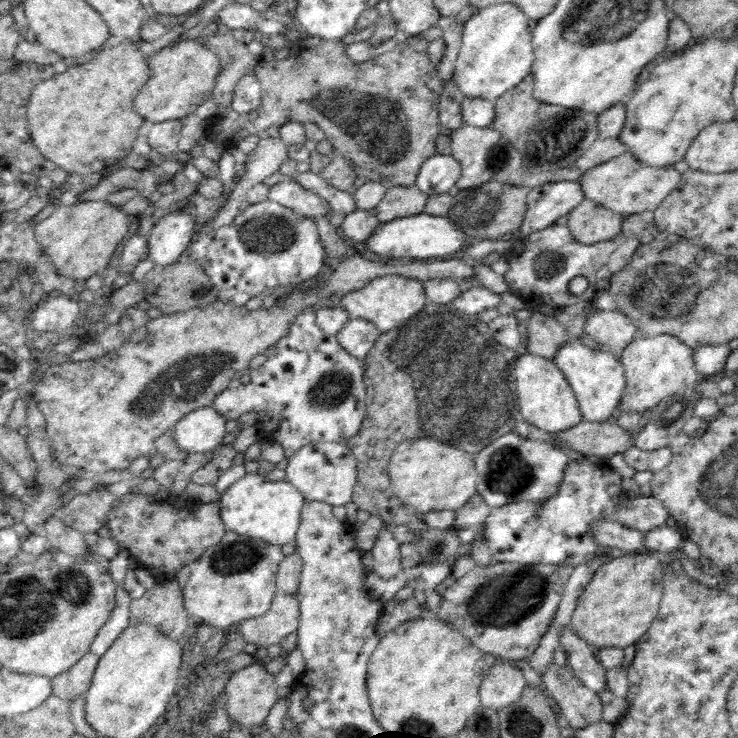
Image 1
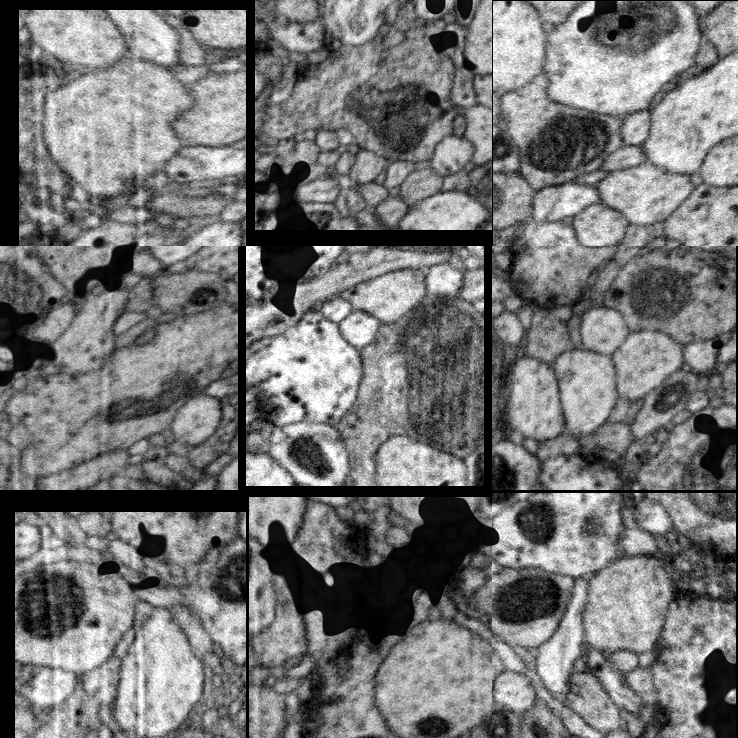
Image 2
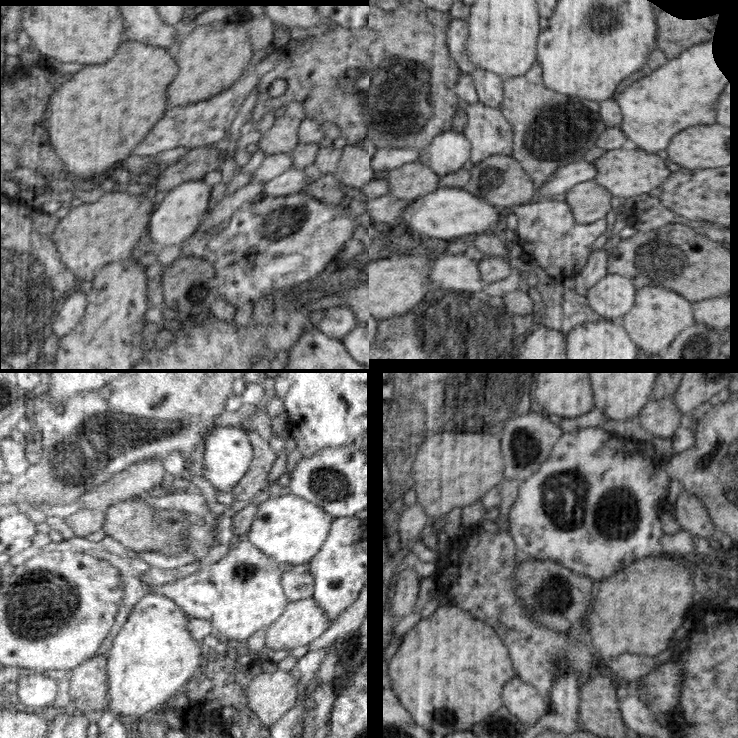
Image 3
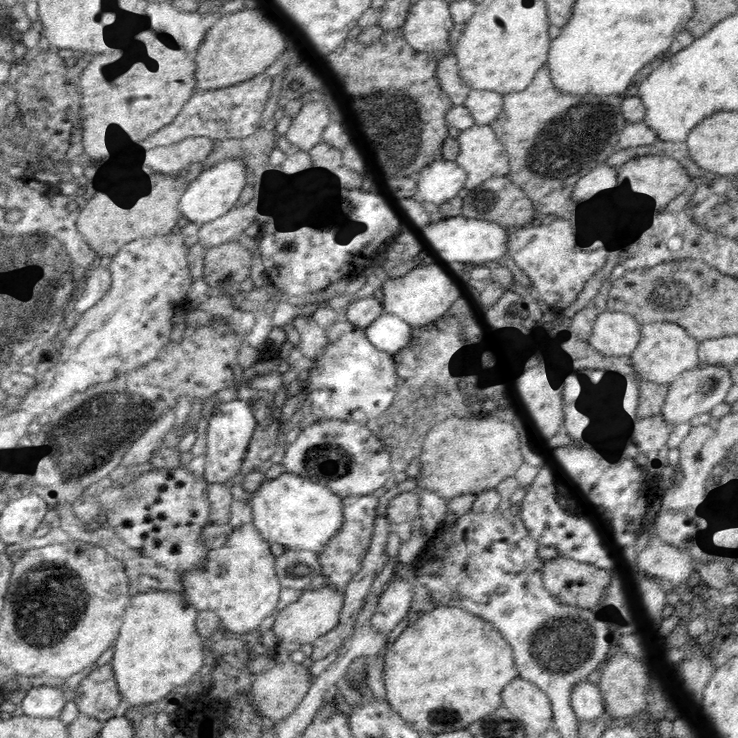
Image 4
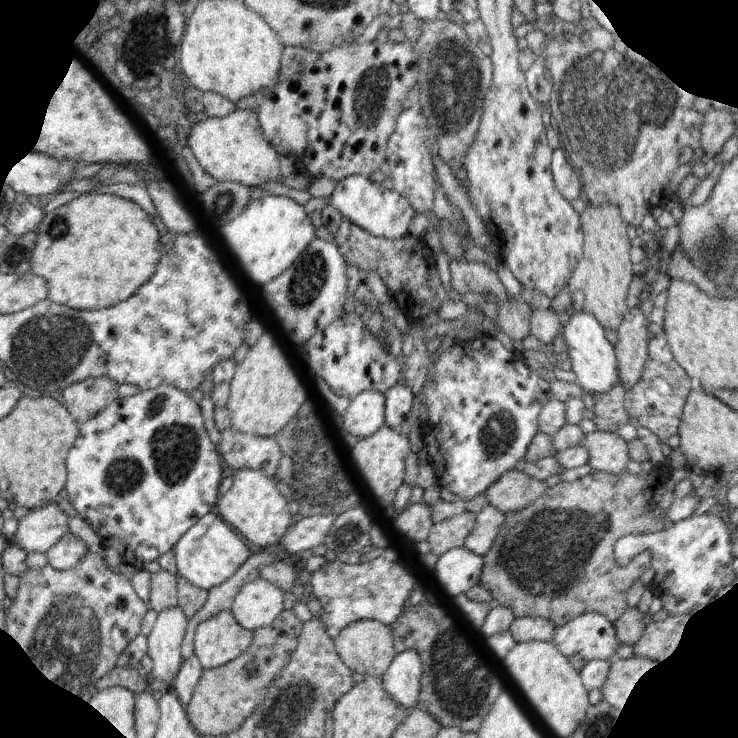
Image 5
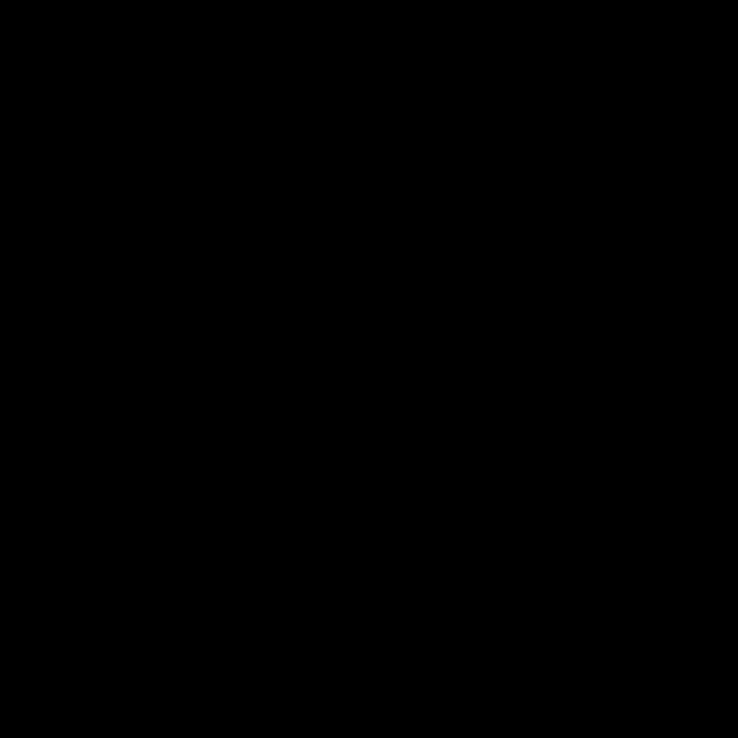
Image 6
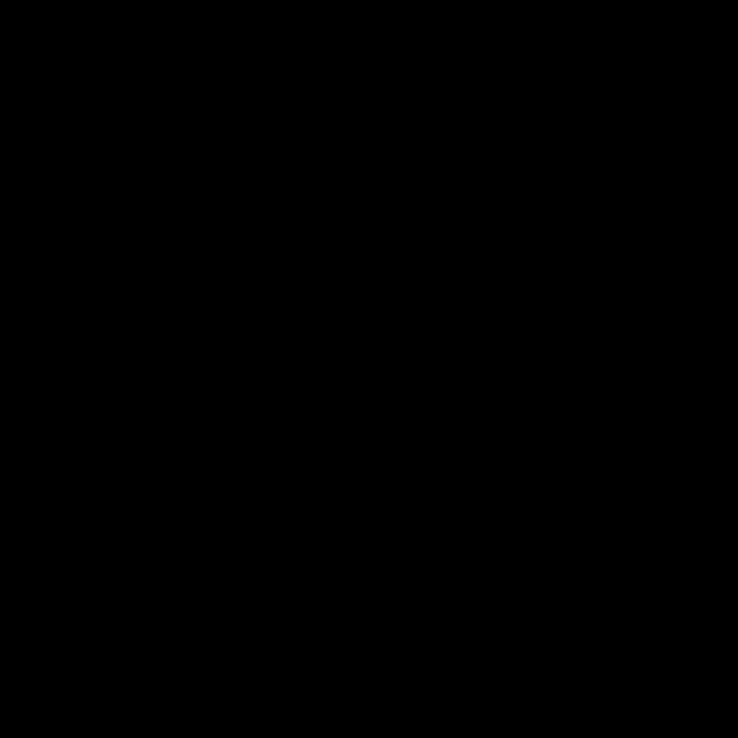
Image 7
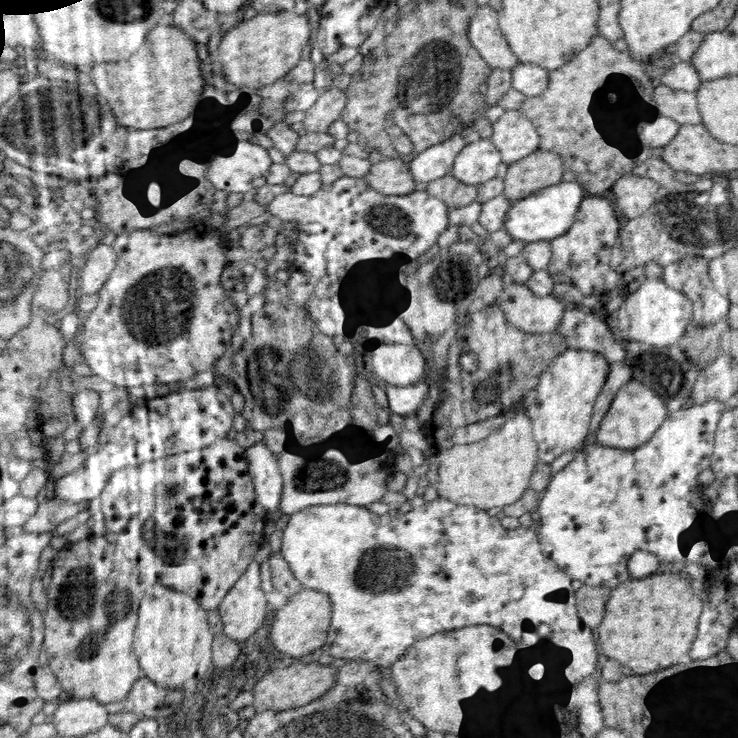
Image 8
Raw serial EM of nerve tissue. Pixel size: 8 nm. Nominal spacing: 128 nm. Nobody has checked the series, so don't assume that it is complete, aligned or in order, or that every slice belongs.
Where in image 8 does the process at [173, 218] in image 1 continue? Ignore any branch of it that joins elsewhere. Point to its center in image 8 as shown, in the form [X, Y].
[241, 167]

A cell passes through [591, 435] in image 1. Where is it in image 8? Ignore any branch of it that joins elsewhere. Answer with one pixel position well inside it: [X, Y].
[722, 380]

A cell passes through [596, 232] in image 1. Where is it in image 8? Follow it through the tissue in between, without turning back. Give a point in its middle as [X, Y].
[634, 193]

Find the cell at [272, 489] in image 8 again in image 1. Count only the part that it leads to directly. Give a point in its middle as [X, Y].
[202, 431]

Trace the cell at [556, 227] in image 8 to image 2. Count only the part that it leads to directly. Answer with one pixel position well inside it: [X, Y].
[454, 213]

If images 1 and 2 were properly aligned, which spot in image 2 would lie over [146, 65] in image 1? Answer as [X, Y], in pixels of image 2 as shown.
[172, 90]

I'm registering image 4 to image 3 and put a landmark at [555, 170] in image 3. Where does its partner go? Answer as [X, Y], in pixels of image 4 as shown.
[553, 190]

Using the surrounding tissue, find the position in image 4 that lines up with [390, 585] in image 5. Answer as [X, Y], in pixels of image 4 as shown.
[541, 244]

